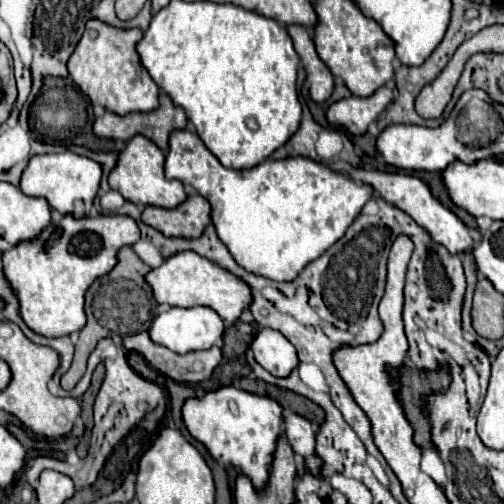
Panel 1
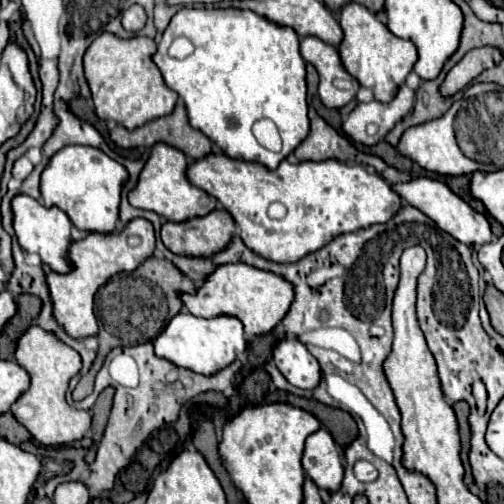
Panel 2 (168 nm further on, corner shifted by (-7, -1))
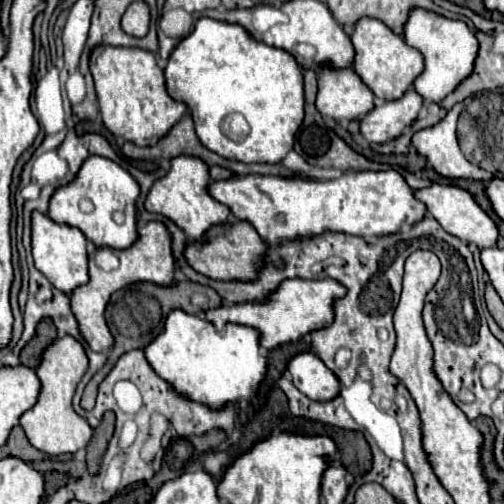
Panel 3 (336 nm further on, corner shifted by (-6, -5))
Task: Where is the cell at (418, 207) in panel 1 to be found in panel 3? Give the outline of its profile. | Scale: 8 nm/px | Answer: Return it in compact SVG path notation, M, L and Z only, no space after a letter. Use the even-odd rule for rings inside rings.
M433 183L427 189L415 191L415 197L427 205L427 211L441 223L441 227L447 233L461 237L465 243L477 243L479 247L493 247L497 243L499 229L497 229L495 221L477 205L477 201L473 199L473 195L469 191L455 187L455 185Z

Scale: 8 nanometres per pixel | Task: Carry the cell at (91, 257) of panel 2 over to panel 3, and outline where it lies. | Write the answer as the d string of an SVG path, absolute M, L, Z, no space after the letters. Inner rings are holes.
M153 221L153 223L147 223L145 227L139 229L139 241L133 243L129 249L123 249L123 251L117 251L117 257L121 261L121 265L113 271L103 271L95 265L95 259L93 255L89 257L89 283L87 285L81 285L77 287L73 293L71 293L71 309L77 317L77 323L79 323L79 329L85 337L85 341L89 343L89 347L93 351L107 351L113 347L115 339L107 327L107 321L105 321L105 307L109 303L109 297L127 287L127 285L133 285L133 283L143 283L143 281L149 281L149 283L155 283L155 285L161 285L161 287L169 287L169 285L175 285L175 257L173 257L173 251L171 251L171 235L165 227L165 223L161 221Z

